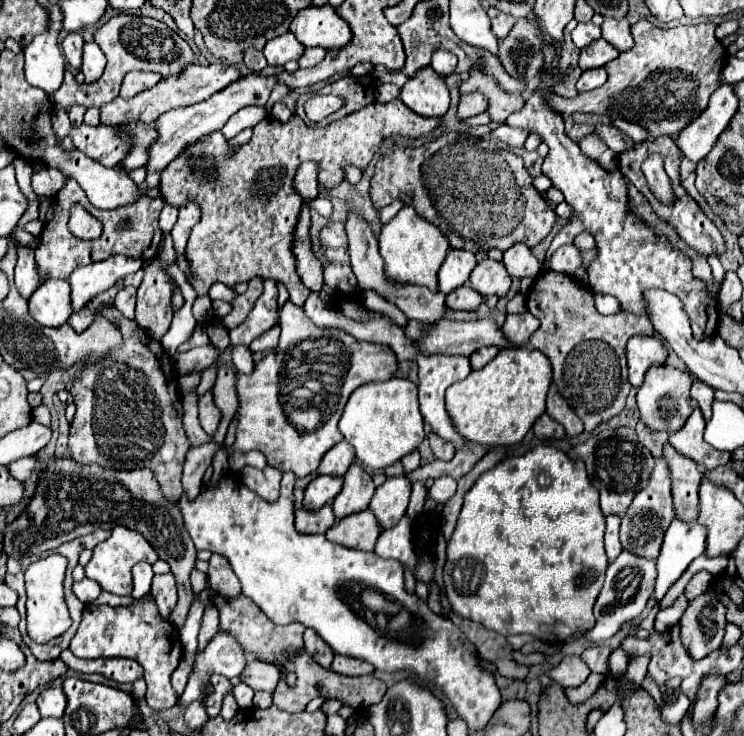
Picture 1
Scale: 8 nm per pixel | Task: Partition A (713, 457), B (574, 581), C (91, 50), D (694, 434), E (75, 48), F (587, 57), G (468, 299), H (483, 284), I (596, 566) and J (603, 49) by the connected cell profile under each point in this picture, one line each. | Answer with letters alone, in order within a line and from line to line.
A D
B I
C
E
F J
G
H

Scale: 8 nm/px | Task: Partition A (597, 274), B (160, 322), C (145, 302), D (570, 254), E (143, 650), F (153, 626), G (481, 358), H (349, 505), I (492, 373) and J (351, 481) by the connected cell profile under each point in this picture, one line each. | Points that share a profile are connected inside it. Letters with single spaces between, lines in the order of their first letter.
A
B C
D
E F
G
H J
I

